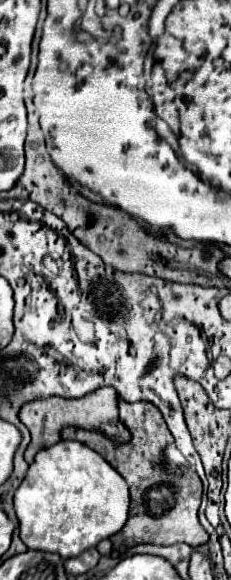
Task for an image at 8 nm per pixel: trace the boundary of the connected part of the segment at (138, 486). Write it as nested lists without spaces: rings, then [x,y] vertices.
[[[119,396],[119,414],[125,426],[131,432],[131,440],[127,444],[115,444],[101,434],[81,430],[75,426],[67,426],[61,432],[63,440],[77,440],[85,446],[99,452],[129,484],[131,492],[131,508],[129,520],[123,530],[113,534],[109,540],[113,542],[113,550],[125,552],[129,546],[151,542],[161,546],[171,546],[175,542],[185,542],[189,546],[199,546],[209,540],[207,530],[199,524],[197,510],[201,504],[201,480],[193,468],[179,468],[163,462],[165,448],[173,444],[173,436],[159,412],[151,402],[125,402]]]

